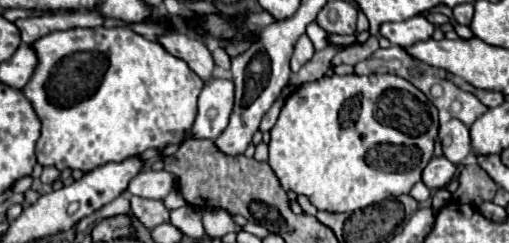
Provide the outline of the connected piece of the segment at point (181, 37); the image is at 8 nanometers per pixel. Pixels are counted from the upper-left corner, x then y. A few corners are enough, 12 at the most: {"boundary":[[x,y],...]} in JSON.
{"boundary":[[188,33],[162,35],[168,53],[208,81],[214,65],[204,41]]}

